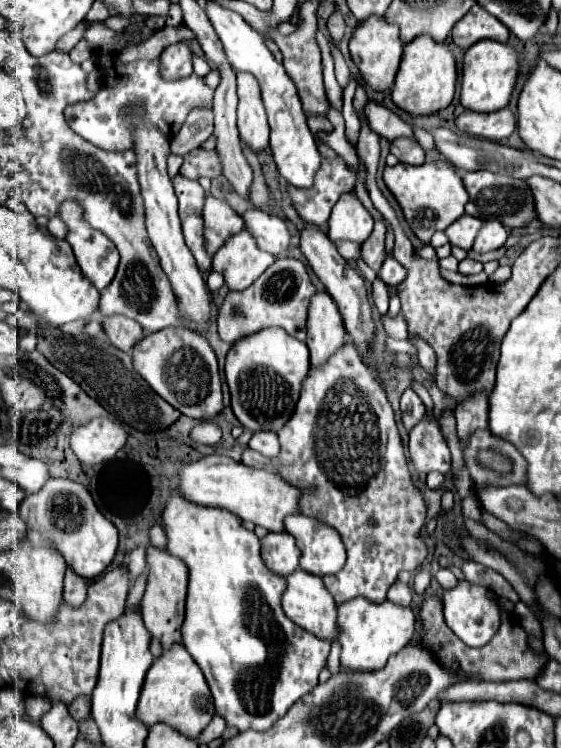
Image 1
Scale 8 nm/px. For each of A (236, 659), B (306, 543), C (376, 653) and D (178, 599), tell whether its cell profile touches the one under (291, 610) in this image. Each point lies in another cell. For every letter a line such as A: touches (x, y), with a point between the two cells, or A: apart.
A: touches (292, 620)
B: touches (310, 572)
C: touches (336, 622)
D: apart

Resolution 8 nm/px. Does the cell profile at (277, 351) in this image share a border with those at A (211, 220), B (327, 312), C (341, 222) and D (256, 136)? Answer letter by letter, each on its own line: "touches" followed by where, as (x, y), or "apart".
A: apart
B: touches (309, 352)
C: apart
D: apart

